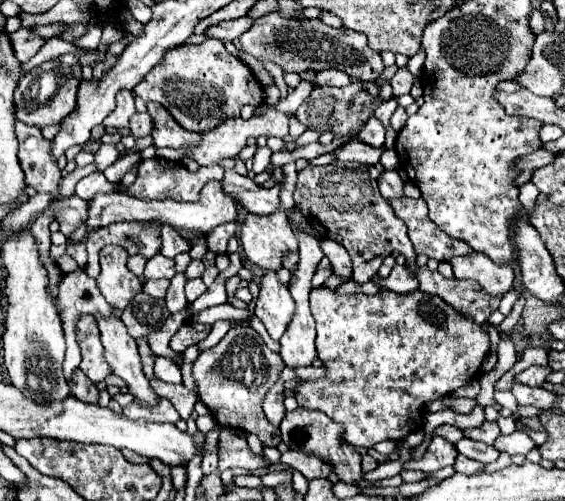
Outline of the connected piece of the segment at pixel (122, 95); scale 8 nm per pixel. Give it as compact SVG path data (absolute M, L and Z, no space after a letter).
M121 90L117 94L117 106L115 110L105 118L103 126L105 128L129 128L129 120L135 114L135 104L133 104L133 94L129 90Z

